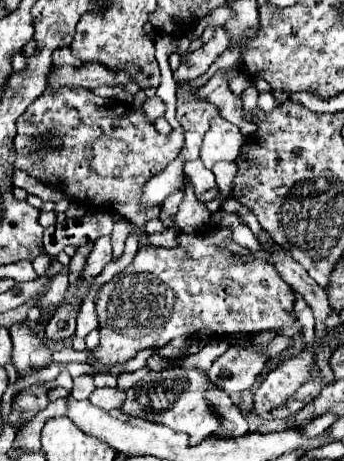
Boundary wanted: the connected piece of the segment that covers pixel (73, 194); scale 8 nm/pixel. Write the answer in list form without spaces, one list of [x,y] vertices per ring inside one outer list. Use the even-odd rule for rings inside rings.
[[[62,89],[58,93],[44,91],[42,97],[38,97],[26,113],[18,117],[16,127],[16,169],[64,191],[66,197],[78,205],[88,209],[112,209],[126,215],[128,221],[140,227],[160,215],[160,205],[142,207],[142,187],[150,177],[164,171],[184,147],[182,127],[162,135],[146,119],[142,109],[134,109],[132,105],[124,105],[116,99],[104,101],[86,89]],[[100,137],[120,139],[130,145],[130,157],[126,163],[120,163],[120,175],[100,175],[92,167],[92,147]]]

